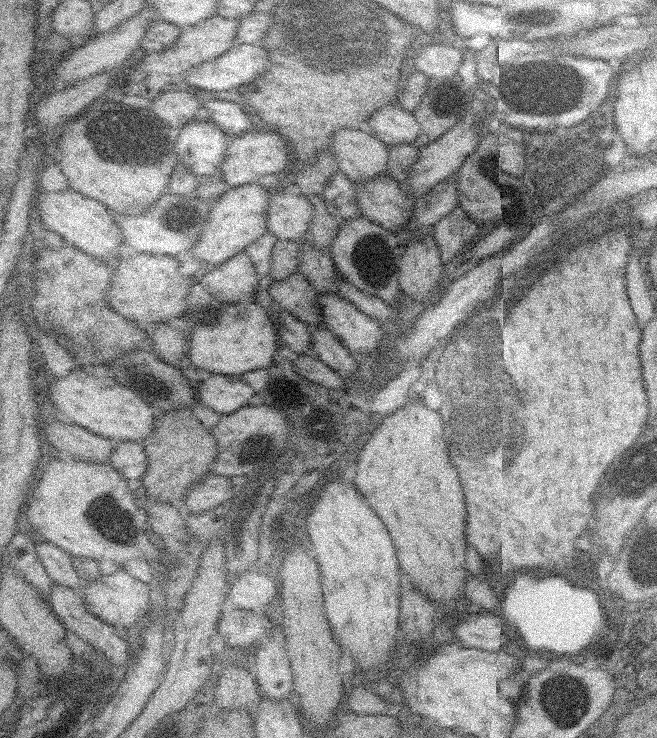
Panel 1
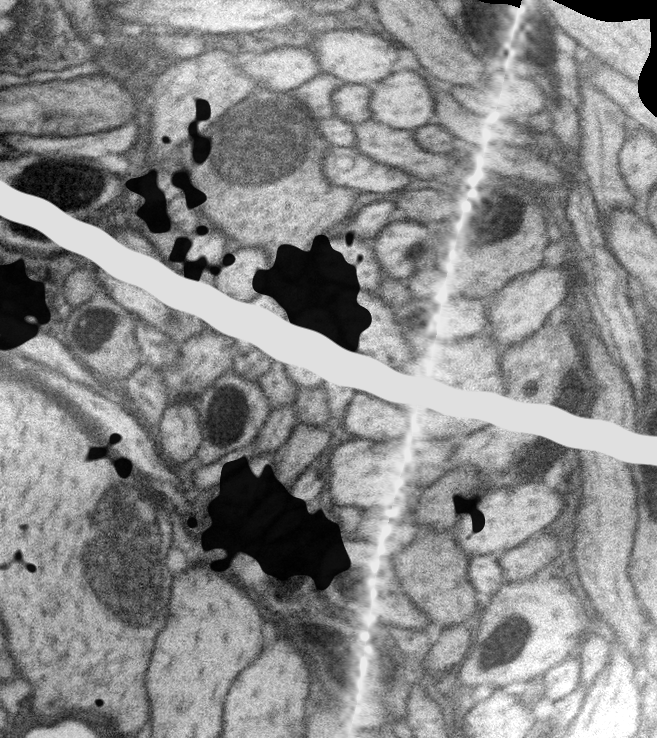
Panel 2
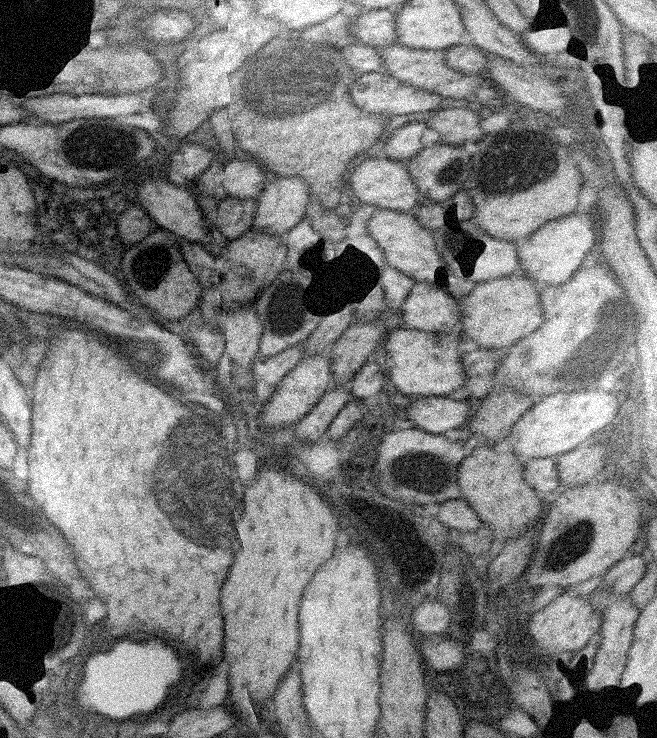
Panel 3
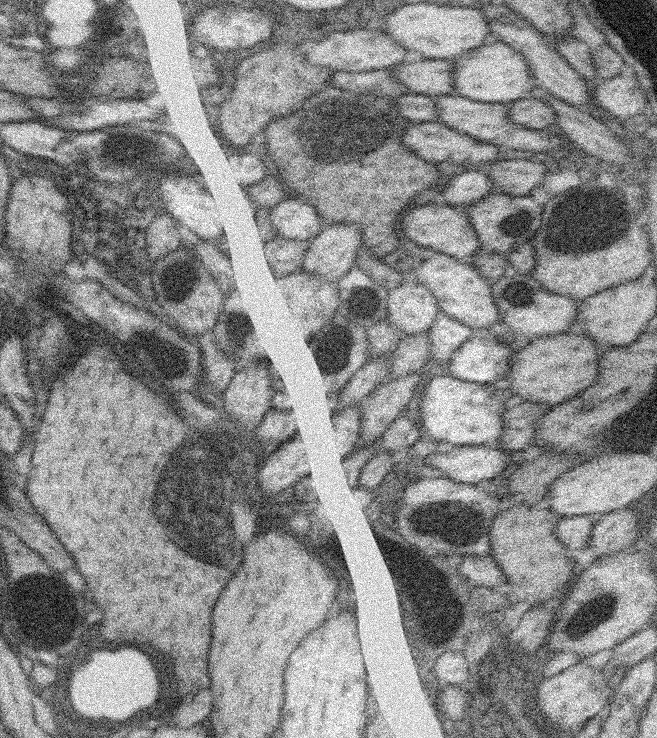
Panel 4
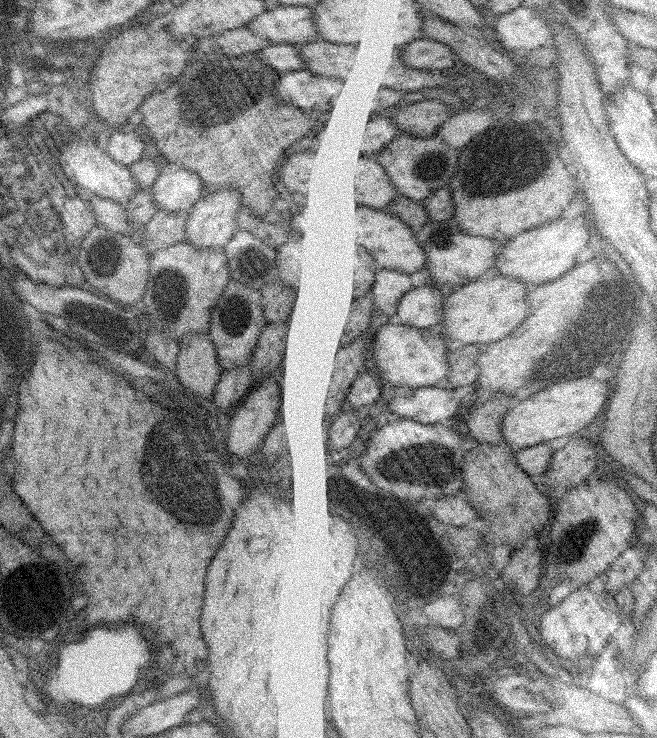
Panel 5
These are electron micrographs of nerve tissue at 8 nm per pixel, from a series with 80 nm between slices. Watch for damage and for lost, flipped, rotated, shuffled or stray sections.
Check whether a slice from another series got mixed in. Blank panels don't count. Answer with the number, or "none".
none

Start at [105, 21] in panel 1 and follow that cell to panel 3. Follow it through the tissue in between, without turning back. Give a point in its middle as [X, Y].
[499, 4]

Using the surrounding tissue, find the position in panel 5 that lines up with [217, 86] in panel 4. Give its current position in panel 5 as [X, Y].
[90, 67]

